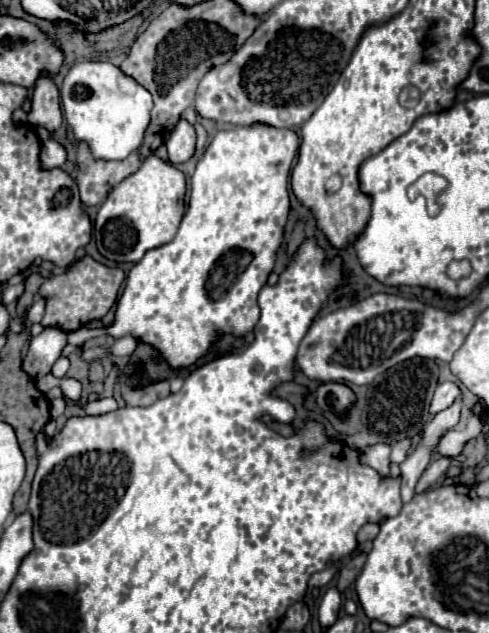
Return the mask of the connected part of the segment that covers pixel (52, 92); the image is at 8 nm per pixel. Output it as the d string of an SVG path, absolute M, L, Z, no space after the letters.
M43 72L32 94L32 112L28 114L28 122L36 122L44 126L48 132L56 132L62 126L60 112L60 94L54 84L54 78Z

